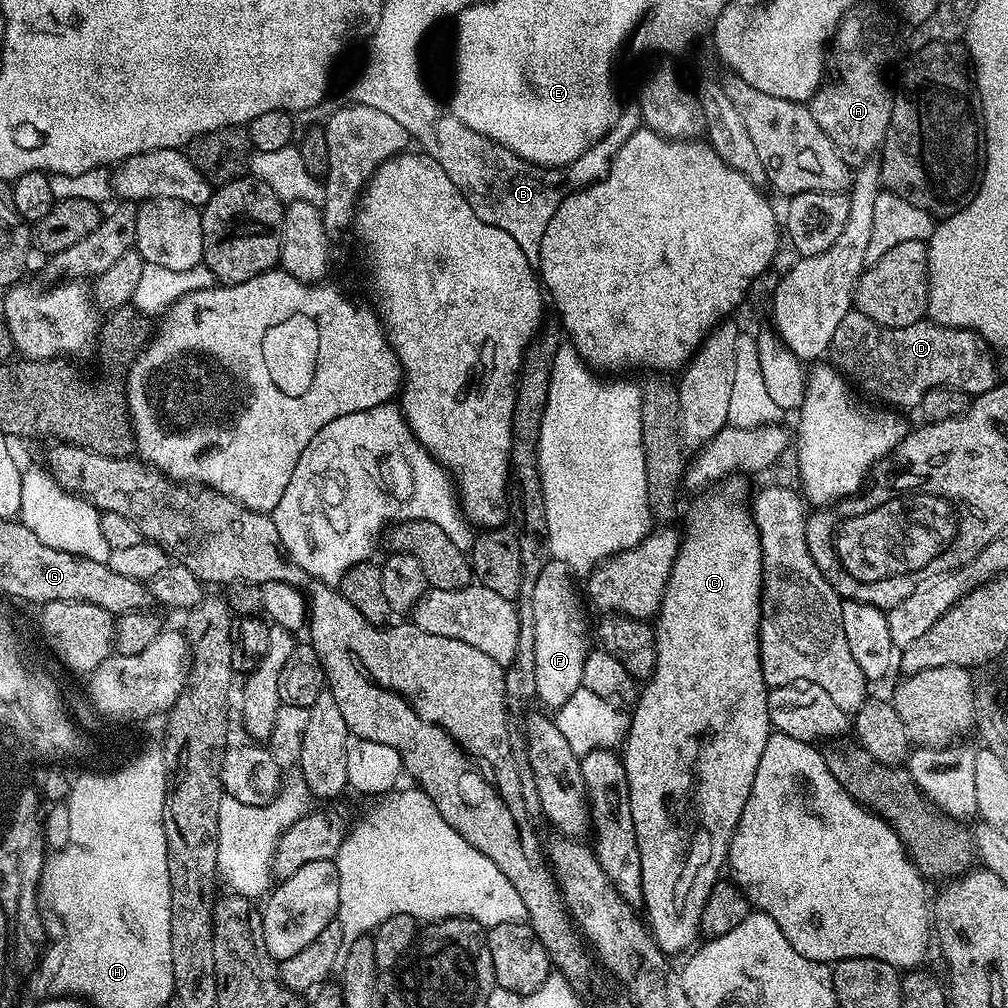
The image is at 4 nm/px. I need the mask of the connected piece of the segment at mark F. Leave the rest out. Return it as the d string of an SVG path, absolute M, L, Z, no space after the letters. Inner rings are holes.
M549 558L542 574L530 585L530 603L534 614L534 682L537 701L559 706L570 702L582 686L582 670L590 651L588 616L584 613L582 592L572 581L568 560Z

